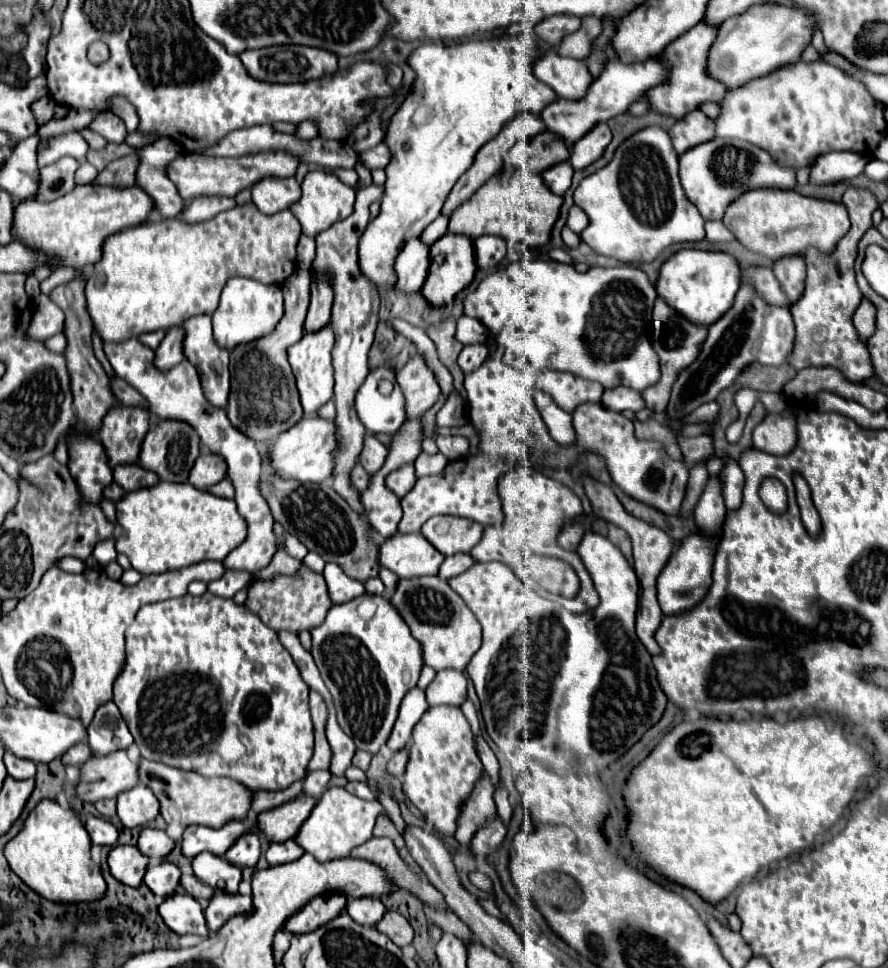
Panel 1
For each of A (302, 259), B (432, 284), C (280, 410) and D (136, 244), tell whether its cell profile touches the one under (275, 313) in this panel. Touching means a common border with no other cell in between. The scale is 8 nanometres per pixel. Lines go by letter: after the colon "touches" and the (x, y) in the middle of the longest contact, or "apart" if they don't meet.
A: apart
B: apart
C: touches (275, 325)
D: touches (242, 276)

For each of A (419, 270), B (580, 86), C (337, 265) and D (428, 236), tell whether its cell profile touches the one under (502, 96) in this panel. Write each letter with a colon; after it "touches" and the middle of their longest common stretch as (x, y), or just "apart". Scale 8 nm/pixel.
A: touches (395, 259)
B: touches (540, 78)
C: touches (358, 258)
D: touches (429, 225)

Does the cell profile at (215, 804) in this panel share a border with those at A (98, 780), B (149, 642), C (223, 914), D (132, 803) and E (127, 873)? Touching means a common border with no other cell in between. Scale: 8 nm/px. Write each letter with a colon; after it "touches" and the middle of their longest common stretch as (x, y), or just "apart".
A: touches (138, 771)
B: touches (167, 764)
C: apart
D: touches (155, 796)
E: apart

